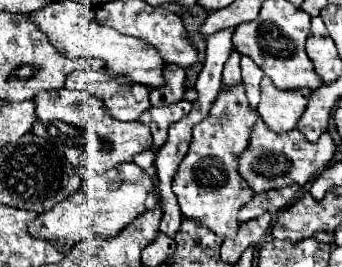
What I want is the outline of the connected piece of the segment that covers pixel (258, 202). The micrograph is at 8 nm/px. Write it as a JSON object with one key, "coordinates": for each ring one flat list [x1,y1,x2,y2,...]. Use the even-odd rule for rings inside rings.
{"coordinates":[[286,186,286,188,280,188,280,190,266,190,264,194,256,194,248,204,244,204,240,208,240,214,238,214,238,220,240,222,246,222,246,220,252,220,264,212,278,212,282,210,284,206,292,204,296,200,296,196,300,194,300,186]]}

